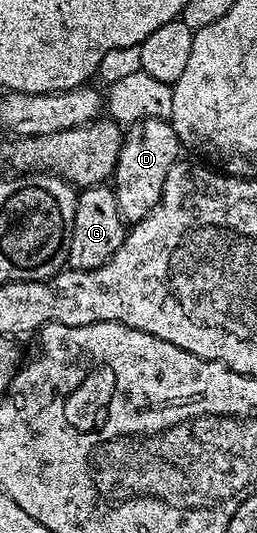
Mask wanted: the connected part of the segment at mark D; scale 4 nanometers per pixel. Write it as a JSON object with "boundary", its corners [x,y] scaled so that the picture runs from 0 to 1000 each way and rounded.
{"boundary":[[[553,223],[494,236],[444,326],[459,396],[486,417],[549,415],[599,396],[630,373],[646,328],[661,328],[661,313],[677,313],[677,306],[704,300],[704,295],[708,274],[665,225]]]}

